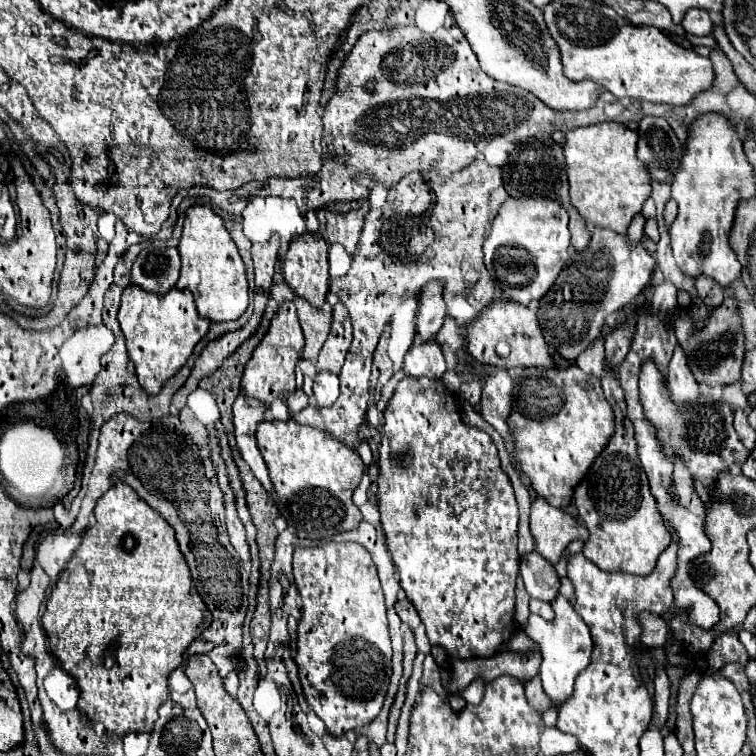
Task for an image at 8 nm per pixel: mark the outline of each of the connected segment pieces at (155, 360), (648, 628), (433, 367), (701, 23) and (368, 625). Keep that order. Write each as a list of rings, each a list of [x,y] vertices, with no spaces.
[[[129,284],[121,296],[117,320],[127,340],[129,360],[135,364],[139,384],[147,394],[159,394],[161,386],[173,374],[177,374],[177,370],[191,356],[195,344],[209,330],[209,320],[197,314],[193,306],[193,296],[177,288],[173,288],[165,296],[157,296],[141,290],[139,286]]]
[[[641,614],[641,616],[643,616],[641,626],[645,626],[641,642],[651,648],[665,646],[667,638],[669,638],[669,628],[667,628],[665,620],[661,616],[653,616],[653,614]]]
[[[417,342],[409,348],[403,364],[403,372],[411,378],[431,378],[439,380],[447,370],[441,346],[437,342]]]
[[[691,8],[691,10],[687,10],[681,26],[683,26],[685,32],[689,32],[689,34],[707,36],[707,34],[711,32],[713,22],[711,22],[711,18],[709,18],[709,14],[707,14],[705,10],[701,10],[701,8]]]
[[[343,542],[343,544],[325,544],[321,548],[297,548],[293,554],[293,576],[295,576],[295,586],[299,590],[303,608],[301,608],[301,620],[297,626],[297,656],[293,658],[295,664],[299,666],[299,680],[301,680],[301,688],[305,694],[307,704],[311,706],[311,710],[325,722],[327,732],[331,736],[343,736],[347,730],[355,730],[361,728],[365,724],[369,724],[381,710],[383,700],[385,700],[385,692],[389,686],[389,676],[391,676],[391,638],[389,638],[389,622],[387,622],[387,614],[385,614],[385,602],[383,602],[383,592],[379,586],[379,578],[377,578],[377,568],[373,566],[371,554],[367,548],[355,544],[355,542]]]

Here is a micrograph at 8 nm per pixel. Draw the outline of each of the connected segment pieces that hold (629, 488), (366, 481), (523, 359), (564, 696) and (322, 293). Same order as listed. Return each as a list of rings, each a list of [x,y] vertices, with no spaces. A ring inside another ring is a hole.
[[[603,374],[603,390],[609,406],[615,412],[615,432],[603,452],[595,458],[587,476],[575,486],[573,502],[579,510],[579,520],[589,530],[589,540],[583,546],[583,556],[605,572],[649,574],[657,556],[671,544],[669,528],[665,526],[657,502],[649,490],[647,474],[637,458],[635,430],[629,418],[623,416],[623,390],[613,374]]]
[[[365,474],[363,476],[363,480],[361,480],[361,484],[357,486],[357,490],[355,490],[355,496],[353,496],[353,500],[355,502],[367,502],[367,490],[369,490],[369,486],[371,486],[371,482],[373,482],[373,478],[369,476],[369,474]]]
[[[495,300],[487,310],[479,314],[479,318],[471,324],[467,334],[467,354],[469,362],[477,364],[493,364],[501,368],[519,368],[519,366],[541,366],[551,368],[553,358],[549,352],[549,344],[543,338],[541,326],[537,322],[535,312],[517,302],[499,302]]]
[[[559,594],[551,602],[551,608],[555,612],[555,618],[553,620],[545,620],[545,618],[541,618],[537,614],[531,614],[529,616],[527,630],[525,630],[527,636],[539,644],[541,654],[543,654],[543,662],[541,662],[541,668],[539,668],[539,678],[541,678],[543,690],[549,696],[551,706],[553,706],[553,708],[547,708],[543,712],[543,722],[545,722],[547,728],[551,728],[551,726],[557,724],[559,706],[571,698],[575,678],[577,678],[577,674],[581,670],[585,670],[585,666],[589,666],[589,662],[591,662],[591,648],[593,648],[591,634],[589,634],[589,626],[573,610],[571,602],[565,596]]]
[[[303,234],[291,240],[283,258],[283,278],[311,306],[321,308],[329,290],[327,244],[319,236]]]

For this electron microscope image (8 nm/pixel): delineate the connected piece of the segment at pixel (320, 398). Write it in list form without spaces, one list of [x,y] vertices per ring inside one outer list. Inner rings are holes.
[[[319,372],[315,376],[313,394],[315,394],[317,408],[333,406],[333,402],[339,396],[339,378],[335,374],[329,374],[329,372]]]

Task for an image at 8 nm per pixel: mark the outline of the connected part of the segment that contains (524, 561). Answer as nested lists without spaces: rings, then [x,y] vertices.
[[[531,552],[523,554],[519,562],[519,572],[525,582],[525,588],[531,598],[539,598],[551,602],[559,592],[559,576],[541,554]]]

